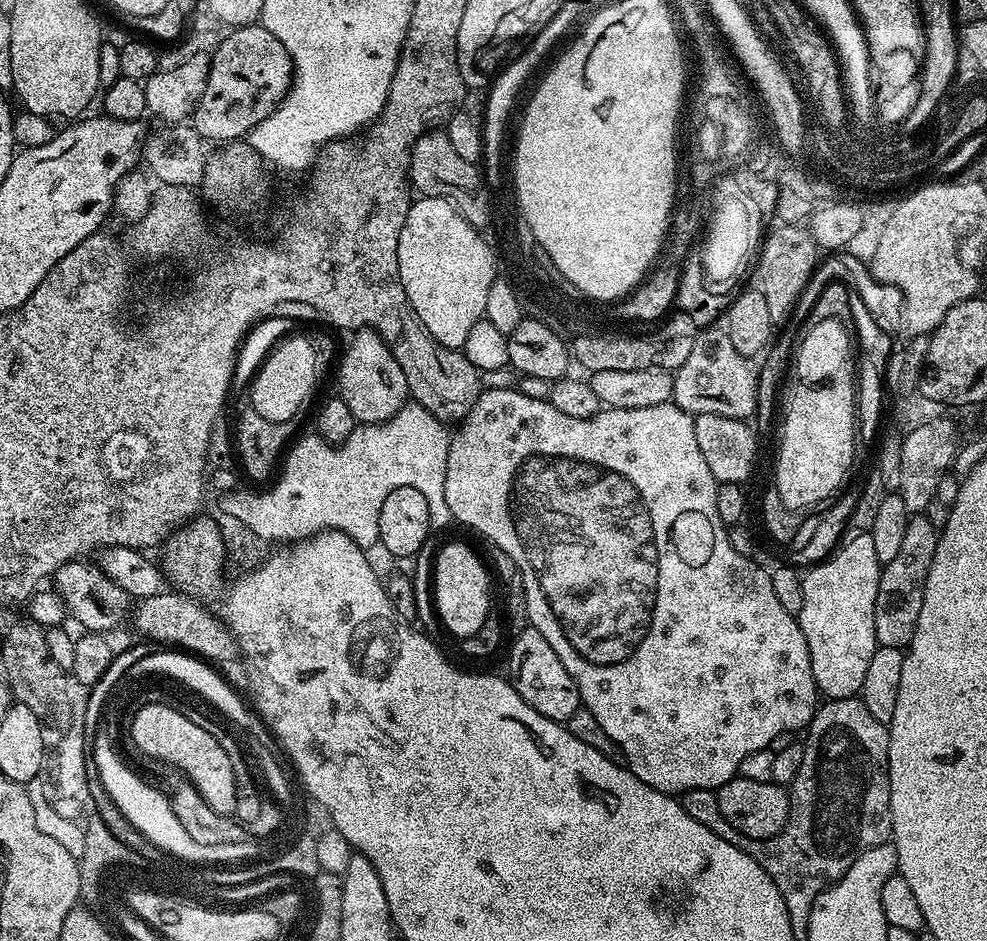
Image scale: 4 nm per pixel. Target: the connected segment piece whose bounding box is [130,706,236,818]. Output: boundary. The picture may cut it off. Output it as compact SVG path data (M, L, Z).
M167 706L145 707L140 712L141 716L136 716L132 721L130 744L142 750L153 761L180 771L215 814L235 817L236 795L230 758L214 737L195 725L183 711L178 711L175 707Z

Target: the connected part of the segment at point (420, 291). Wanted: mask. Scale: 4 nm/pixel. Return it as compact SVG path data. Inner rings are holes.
M422 198L410 210L398 242L398 271L410 302L451 344L460 344L470 334L470 326L485 315L486 288L490 286L494 265L484 240L449 204Z

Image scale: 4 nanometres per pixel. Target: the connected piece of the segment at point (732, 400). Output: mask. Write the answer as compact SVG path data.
M712 322L701 327L694 338L690 354L678 366L678 386L676 396L687 408L711 410L730 417L744 418L755 409L758 394L760 364L753 353L744 349L728 333L727 327Z

